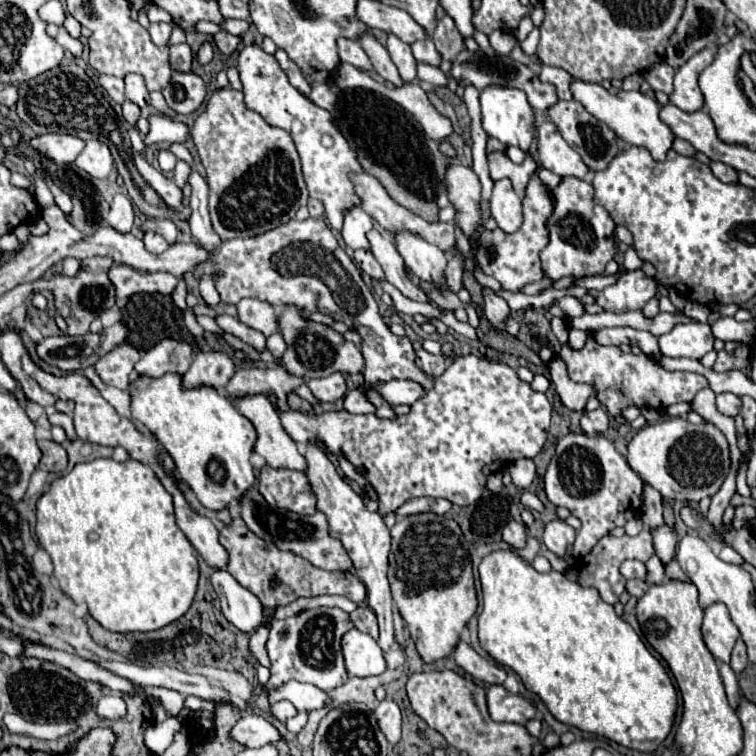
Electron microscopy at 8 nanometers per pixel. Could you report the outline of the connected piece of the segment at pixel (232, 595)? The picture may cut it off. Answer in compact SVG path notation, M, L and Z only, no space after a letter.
M212 569L212 585L220 597L224 617L240 631L254 631L262 625L262 603L244 589L228 571Z

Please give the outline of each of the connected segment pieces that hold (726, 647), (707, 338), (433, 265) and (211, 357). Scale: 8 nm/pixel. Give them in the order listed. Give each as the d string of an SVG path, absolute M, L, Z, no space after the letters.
M714 603L704 609L702 637L704 637L708 651L714 655L716 661L730 663L730 653L740 633L736 625L732 623L724 603Z
M678 323L666 335L658 337L660 351L664 357L688 357L702 359L714 349L714 335L708 323Z
M398 233L396 235L396 249L402 255L406 267L416 277L432 283L436 291L448 291L446 279L444 279L446 255L438 247L422 241L418 235Z
M200 351L194 357L190 369L184 373L182 381L184 381L186 389L194 389L200 385L208 385L212 389L222 389L230 381L232 375L234 375L234 363L226 353Z

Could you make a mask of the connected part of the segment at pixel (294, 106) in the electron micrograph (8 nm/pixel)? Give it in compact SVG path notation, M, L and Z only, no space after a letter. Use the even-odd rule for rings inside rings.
M248 45L240 51L238 57L238 71L240 81L244 85L244 103L248 109L260 113L266 123L272 127L280 127L290 133L298 155L302 159L302 173L310 191L312 199L318 199L324 203L326 219L334 231L342 231L344 225L344 213L352 207L360 207L360 197L356 197L356 191L352 189L352 173L362 173L362 165L356 157L356 149L352 141L344 137L340 127L332 121L332 115L314 105L306 95L302 95L296 87L290 85L288 75L282 71L280 63L274 55L264 53L258 45ZM330 135L332 145L326 147L322 143L322 137Z

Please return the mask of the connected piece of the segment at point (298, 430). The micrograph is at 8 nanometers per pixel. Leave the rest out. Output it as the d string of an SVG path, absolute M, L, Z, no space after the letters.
M466 355L454 359L452 365L434 379L434 387L428 395L418 399L406 415L396 415L394 419L380 419L374 413L352 415L348 411L324 411L320 415L278 411L278 417L296 443L324 443L336 457L344 453L354 469L362 467L364 479L378 495L378 513L386 517L416 497L444 497L460 507L476 503L486 489L486 479L492 473L490 467L506 467L516 459L536 457L540 453L550 429L550 411L552 405L546 395L532 391L528 383L518 379L512 367L500 361L494 363L484 357Z

